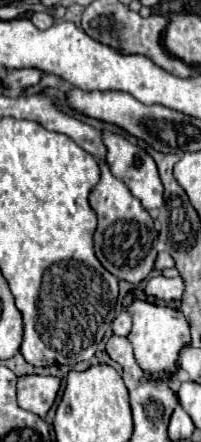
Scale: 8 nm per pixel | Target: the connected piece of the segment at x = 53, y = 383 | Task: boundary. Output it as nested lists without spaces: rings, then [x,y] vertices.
[[[21,376],[17,382],[19,406],[45,418],[53,406],[61,380],[55,376]]]

